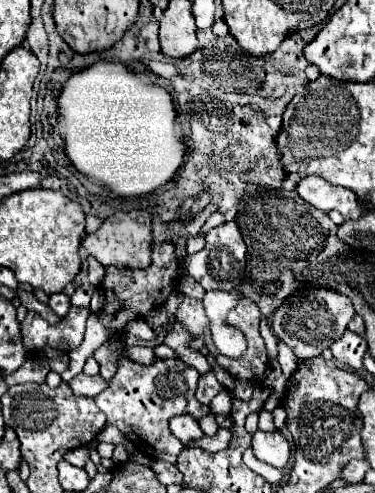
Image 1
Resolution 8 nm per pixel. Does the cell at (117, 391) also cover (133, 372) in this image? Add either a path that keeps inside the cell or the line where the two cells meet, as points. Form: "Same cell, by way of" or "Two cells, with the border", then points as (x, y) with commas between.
Same cell, by way of (119, 377)

